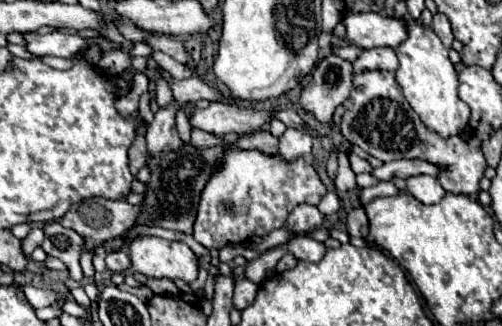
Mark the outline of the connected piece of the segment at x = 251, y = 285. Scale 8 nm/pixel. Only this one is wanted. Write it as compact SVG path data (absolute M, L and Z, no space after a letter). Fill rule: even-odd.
M239 280L235 282L235 294L233 294L233 304L237 310L243 310L247 304L251 304L257 296L259 286L251 280Z

